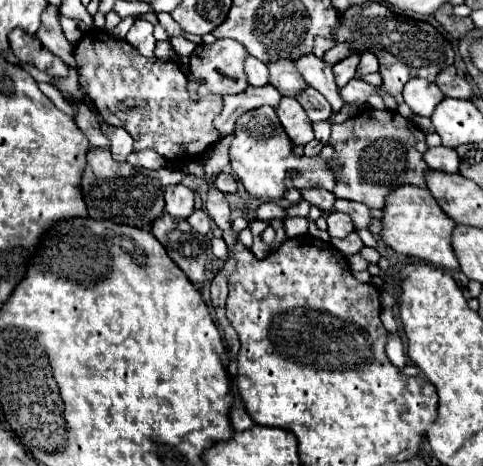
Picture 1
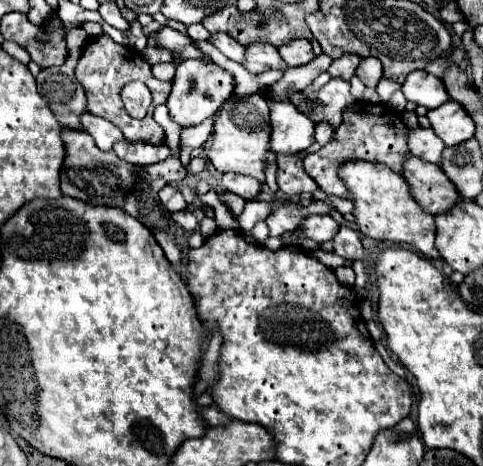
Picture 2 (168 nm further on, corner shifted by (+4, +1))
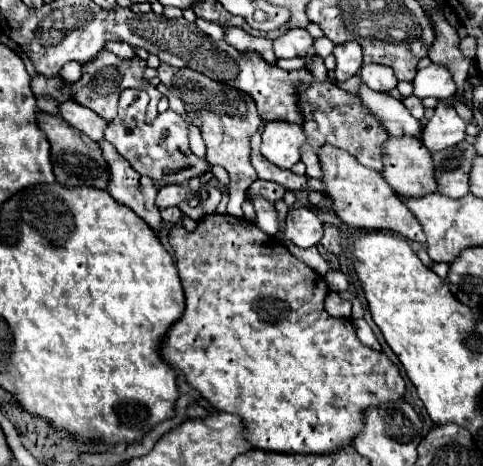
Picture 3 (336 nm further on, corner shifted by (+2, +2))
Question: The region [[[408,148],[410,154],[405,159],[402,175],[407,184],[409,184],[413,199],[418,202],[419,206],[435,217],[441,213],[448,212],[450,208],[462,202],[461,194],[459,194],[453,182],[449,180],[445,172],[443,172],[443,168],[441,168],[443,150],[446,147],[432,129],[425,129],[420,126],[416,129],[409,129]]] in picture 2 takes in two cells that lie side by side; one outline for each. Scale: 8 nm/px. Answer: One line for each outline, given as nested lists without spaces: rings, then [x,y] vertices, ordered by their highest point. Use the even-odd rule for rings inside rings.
[[[417,127],[409,129],[408,148],[412,156],[422,158],[433,164],[440,164],[445,144],[432,129]]]
[[[408,154],[404,162],[403,178],[419,206],[434,217],[448,212],[462,196],[449,180],[440,164],[433,164]]]

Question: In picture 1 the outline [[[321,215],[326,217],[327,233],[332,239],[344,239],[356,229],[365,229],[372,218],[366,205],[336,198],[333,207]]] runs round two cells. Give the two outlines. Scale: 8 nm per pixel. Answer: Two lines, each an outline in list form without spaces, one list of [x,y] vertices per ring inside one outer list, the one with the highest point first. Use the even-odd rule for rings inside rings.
[[[336,198],[333,207],[326,212],[322,212],[323,217],[329,216],[331,213],[340,212],[347,213],[351,217],[354,227],[365,229],[372,218],[369,208],[366,205],[355,201]]]
[[[331,213],[326,219],[327,233],[329,233],[332,239],[344,239],[344,237],[347,237],[349,233],[356,229],[347,213]]]

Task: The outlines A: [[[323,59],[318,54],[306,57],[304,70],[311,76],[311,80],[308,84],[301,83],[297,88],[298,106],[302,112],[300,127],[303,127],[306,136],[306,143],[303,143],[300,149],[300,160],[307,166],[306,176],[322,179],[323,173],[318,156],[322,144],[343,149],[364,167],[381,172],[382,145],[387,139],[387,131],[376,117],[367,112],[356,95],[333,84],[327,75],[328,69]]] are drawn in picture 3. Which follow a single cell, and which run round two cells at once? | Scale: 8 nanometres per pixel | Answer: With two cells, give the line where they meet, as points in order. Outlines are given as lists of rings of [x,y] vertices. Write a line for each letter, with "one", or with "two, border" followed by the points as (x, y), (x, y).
A: one

